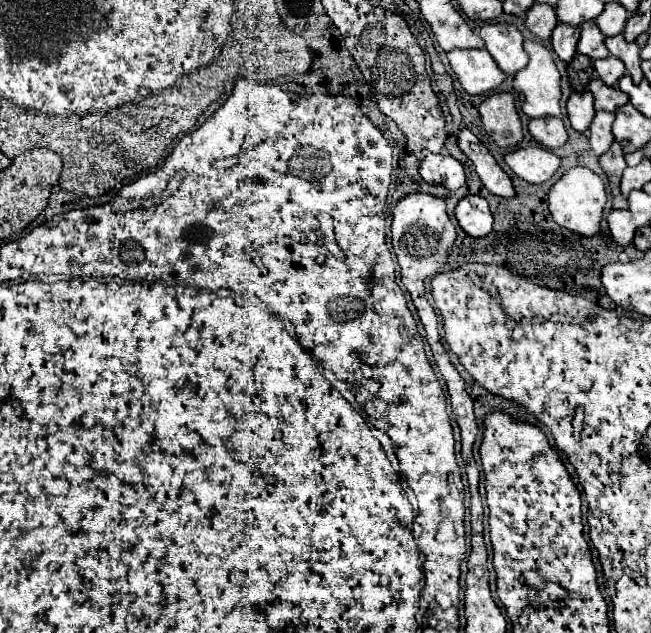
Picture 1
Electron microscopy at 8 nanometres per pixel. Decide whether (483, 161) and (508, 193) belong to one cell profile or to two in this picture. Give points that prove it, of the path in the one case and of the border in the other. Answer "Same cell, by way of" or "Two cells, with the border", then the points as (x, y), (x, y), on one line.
Same cell, by way of (497, 188)

